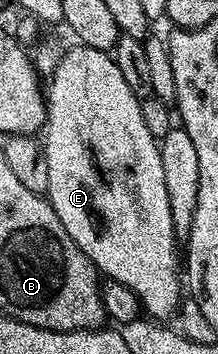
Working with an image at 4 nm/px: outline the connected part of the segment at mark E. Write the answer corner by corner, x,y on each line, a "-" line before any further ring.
74,45
71,51
69,49
63,50
62,59
56,65
50,82
52,83
50,87
48,85
48,90
44,95
46,100
44,146
48,161
48,189
45,194
49,198
52,209
56,213
56,217
60,217
60,225
64,225
64,229
68,229
68,237
72,237
72,241
76,241
76,245
93,261
94,266
107,280
120,285
128,285
128,289
132,289
132,293
136,293
141,310
151,320
166,321
173,311
175,314
179,310
180,300
184,295
182,292
183,280
180,278
180,243
174,237
172,209
168,209
168,189
164,186
164,169
160,162
158,140
152,137
152,133
148,133
148,125
144,125
142,99
136,93
132,93
128,81
124,81
120,69
107,52
97,51
85,45

